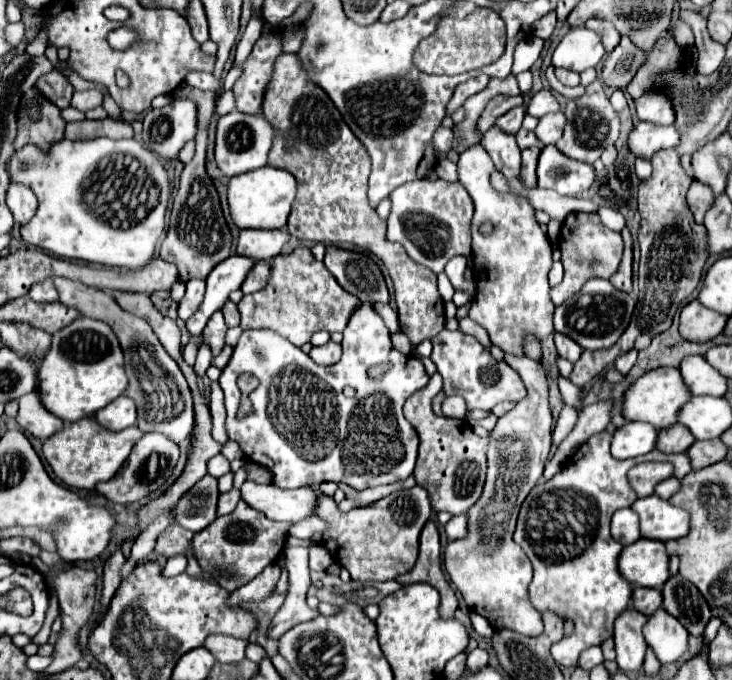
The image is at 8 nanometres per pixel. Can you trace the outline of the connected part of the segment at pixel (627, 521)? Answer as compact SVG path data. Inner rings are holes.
M621 508L613 514L611 520L611 534L617 542L621 542L623 546L629 546L633 542L637 542L641 538L641 530L639 530L639 518L631 508Z

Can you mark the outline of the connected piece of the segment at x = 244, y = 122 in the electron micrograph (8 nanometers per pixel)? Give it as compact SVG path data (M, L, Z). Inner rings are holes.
M233 110L219 118L217 124L217 142L215 142L215 160L225 176L237 176L267 166L267 154L273 146L273 126L261 114L243 114Z

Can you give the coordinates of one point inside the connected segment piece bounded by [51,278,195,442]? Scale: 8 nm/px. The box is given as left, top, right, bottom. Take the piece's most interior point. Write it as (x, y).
(164, 403)

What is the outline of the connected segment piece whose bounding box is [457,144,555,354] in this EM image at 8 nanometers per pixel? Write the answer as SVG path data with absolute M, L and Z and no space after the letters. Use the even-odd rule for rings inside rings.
M481 144L469 146L465 152L461 152L459 162L457 162L457 172L459 172L459 182L465 186L469 196L473 198L475 204L475 216L471 224L471 234L473 234L473 276L477 282L477 294L471 300L471 310L469 318L473 318L477 324L481 324L489 336L491 342L497 344L503 352L511 354L523 354L523 334L533 332L535 337L541 341L554 331L553 324L553 302L549 298L549 284L547 284L547 272L551 268L551 242L547 234L539 228L535 220L535 210L517 196L511 194L501 194L491 186L490 175L495 170L494 164L485 148ZM489 220L493 222L495 230L491 236L481 236L479 226Z

